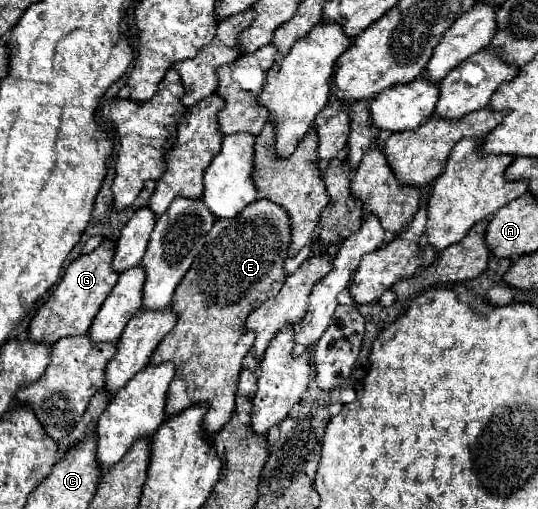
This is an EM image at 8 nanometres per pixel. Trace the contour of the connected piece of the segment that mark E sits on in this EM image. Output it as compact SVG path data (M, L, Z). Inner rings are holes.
M266 199L250 203L238 217L214 221L202 253L198 253L194 265L174 291L172 311L178 321L152 355L154 365L164 361L176 365L176 375L166 397L166 417L206 403L208 413L202 427L208 435L216 435L230 421L242 361L254 343L254 333L246 331L244 321L252 309L282 289L288 245L290 221L286 211Z

